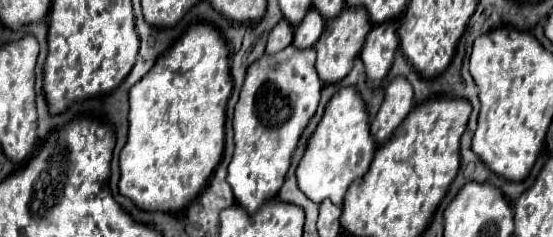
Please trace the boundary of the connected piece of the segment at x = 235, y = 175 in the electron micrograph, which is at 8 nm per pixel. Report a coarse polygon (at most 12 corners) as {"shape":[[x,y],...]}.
{"shape":[[314,49],[250,65],[228,183],[256,213],[278,195],[318,109]]}

